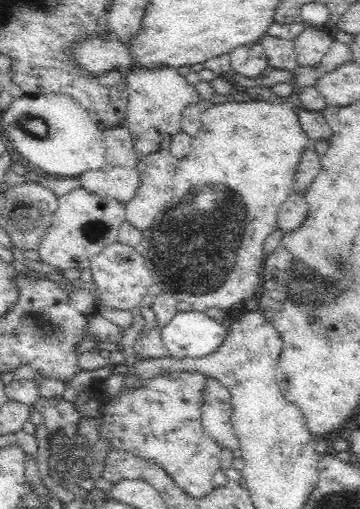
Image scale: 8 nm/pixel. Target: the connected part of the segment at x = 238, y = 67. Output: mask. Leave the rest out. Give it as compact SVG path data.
M260 43L248 44L229 53L232 71L242 81L248 77L259 77L269 69L267 57Z

